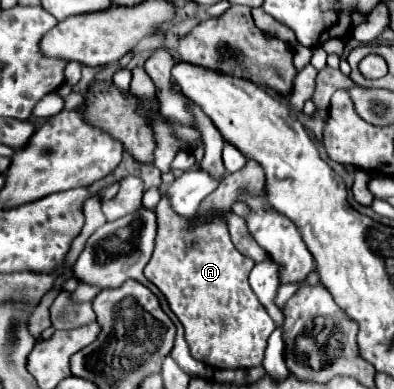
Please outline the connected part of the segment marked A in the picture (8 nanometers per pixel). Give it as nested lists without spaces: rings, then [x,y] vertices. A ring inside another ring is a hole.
[[[252,159],[246,161],[244,169],[226,175],[226,183],[222,183],[218,191],[212,191],[192,217],[180,217],[172,209],[170,199],[162,195],[156,207],[156,249],[144,269],[144,275],[166,295],[170,309],[184,325],[186,343],[192,357],[214,369],[250,369],[262,365],[268,337],[276,329],[272,317],[270,323],[252,323],[252,299],[248,297],[252,297],[254,291],[248,287],[248,275],[254,267],[254,261],[234,249],[224,219],[232,211],[232,205],[238,201],[238,197],[244,193],[254,197],[266,195],[266,175],[262,173],[262,167]],[[198,219],[204,221],[198,223]],[[222,301],[248,301],[250,315],[238,315],[238,323],[228,325],[226,331],[226,321],[222,321],[222,313],[218,311]]]

